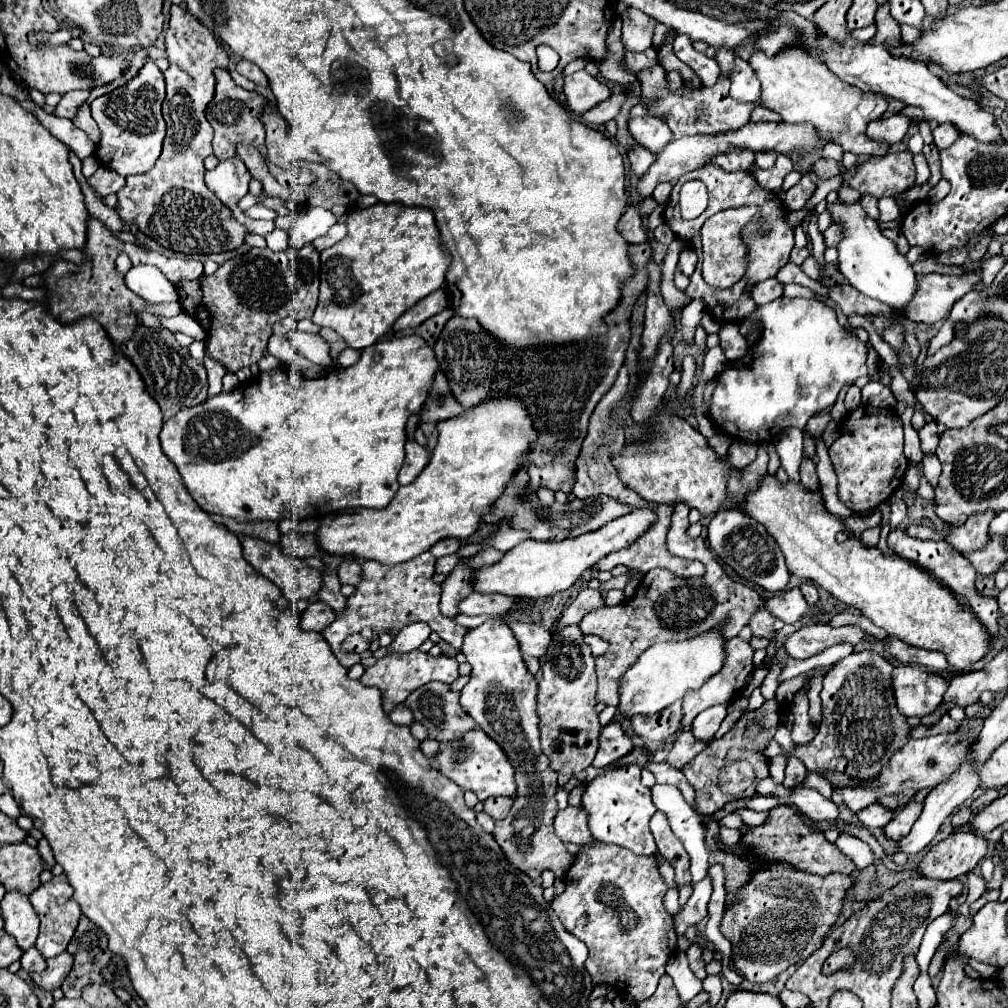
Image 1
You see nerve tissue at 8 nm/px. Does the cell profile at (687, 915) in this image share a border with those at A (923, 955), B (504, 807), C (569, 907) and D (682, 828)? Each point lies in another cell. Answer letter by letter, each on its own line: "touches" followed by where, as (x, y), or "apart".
A: apart
B: apart
C: touches (673, 926)
D: touches (699, 880)

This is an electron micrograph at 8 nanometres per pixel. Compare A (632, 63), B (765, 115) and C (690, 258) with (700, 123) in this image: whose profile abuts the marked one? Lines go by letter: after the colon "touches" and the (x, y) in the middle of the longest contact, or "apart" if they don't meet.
A: touches (647, 68)
B: touches (751, 112)
C: apart

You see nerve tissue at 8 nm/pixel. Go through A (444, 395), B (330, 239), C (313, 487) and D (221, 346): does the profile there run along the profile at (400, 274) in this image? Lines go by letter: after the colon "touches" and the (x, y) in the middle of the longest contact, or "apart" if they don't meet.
A: apart
B: touches (339, 240)
C: touches (370, 345)
D: touches (319, 284)

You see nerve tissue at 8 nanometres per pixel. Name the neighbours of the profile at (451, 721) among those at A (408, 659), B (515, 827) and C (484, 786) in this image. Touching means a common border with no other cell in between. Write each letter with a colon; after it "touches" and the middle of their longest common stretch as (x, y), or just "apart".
A: touches (425, 684)
B: touches (467, 712)
C: touches (460, 738)

